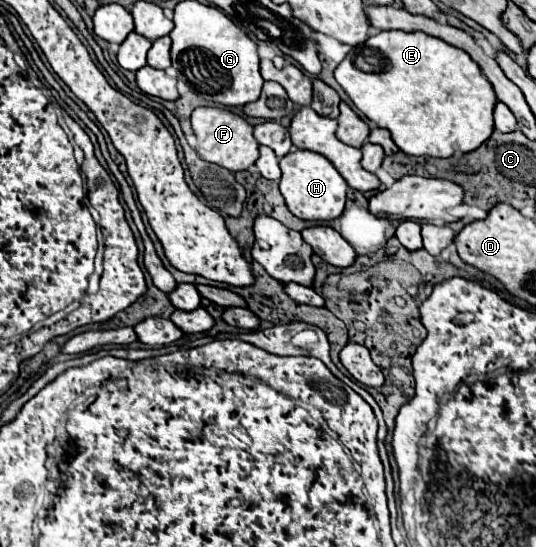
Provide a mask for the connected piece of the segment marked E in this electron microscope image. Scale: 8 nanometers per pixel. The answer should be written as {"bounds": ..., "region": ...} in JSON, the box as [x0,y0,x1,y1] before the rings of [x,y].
{"bounds":[334,30,516,158],"region":[[[384,30],[368,36],[362,44],[354,46],[342,64],[334,70],[336,82],[350,96],[354,106],[370,118],[374,124],[390,130],[396,146],[410,156],[436,156],[448,158],[456,152],[476,150],[484,140],[490,138],[494,126],[500,132],[516,130],[516,120],[504,102],[496,104],[494,88],[482,76],[482,70],[474,60],[460,48],[446,44],[426,32],[402,32]]]}

